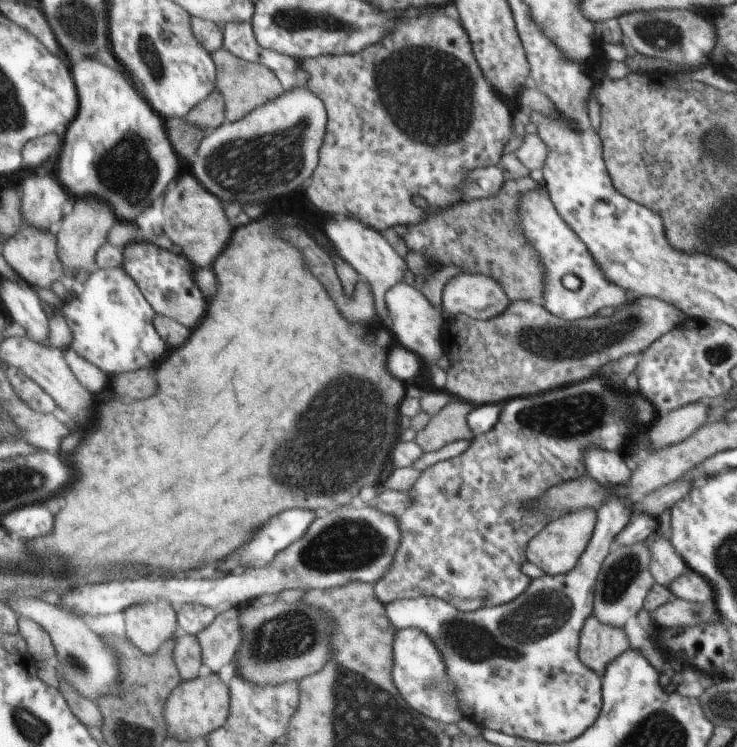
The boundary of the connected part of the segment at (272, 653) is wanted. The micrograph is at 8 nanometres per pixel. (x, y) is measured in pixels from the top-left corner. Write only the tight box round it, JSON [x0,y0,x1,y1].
[236,599,337,685]

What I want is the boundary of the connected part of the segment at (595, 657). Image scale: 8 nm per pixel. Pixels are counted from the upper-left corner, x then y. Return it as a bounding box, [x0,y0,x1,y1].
[579,614,629,676]

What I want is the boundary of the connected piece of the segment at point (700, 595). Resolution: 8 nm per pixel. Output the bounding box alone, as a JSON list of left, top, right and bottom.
[668,570,715,603]

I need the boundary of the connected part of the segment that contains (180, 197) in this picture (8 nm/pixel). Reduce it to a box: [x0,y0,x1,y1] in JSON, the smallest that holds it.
[163,170,235,268]

